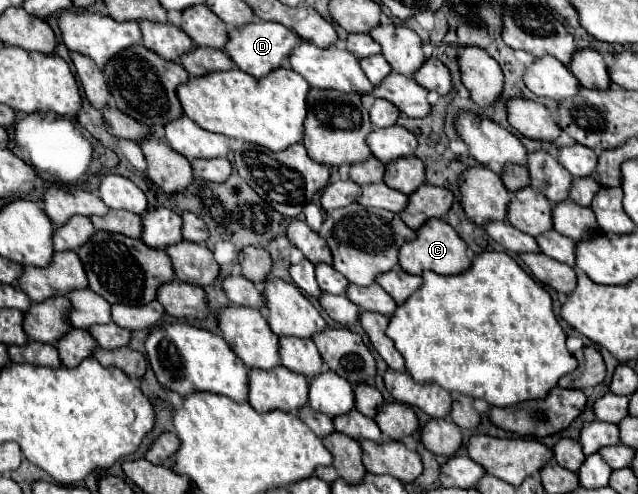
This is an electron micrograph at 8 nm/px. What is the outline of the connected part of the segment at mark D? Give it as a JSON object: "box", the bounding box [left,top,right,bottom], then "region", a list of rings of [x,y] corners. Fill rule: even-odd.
{"box":[225,21,301,79],"region":[[[253,21],[251,25],[241,29],[229,29],[229,41],[225,45],[225,53],[233,59],[233,63],[241,71],[253,75],[255,79],[261,79],[261,77],[267,77],[271,71],[283,67],[283,63],[289,61],[289,55],[293,53],[293,49],[299,45],[301,45],[301,39],[281,23]]]}

